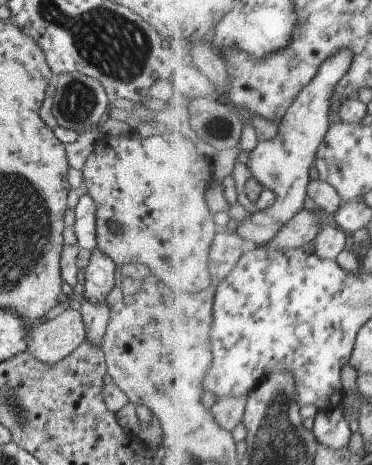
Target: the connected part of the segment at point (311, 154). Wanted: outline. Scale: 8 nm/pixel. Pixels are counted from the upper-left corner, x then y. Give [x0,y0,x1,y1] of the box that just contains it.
[236,49,354,246]

